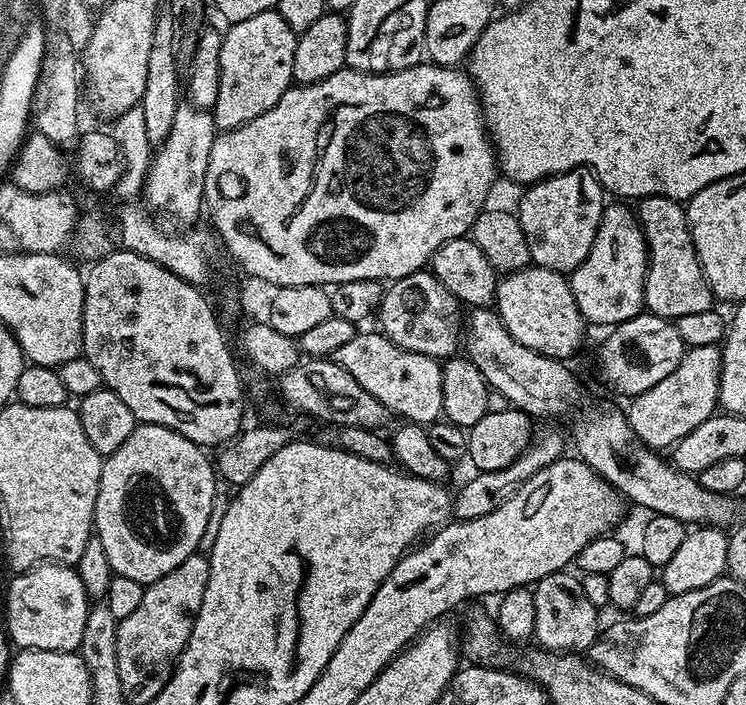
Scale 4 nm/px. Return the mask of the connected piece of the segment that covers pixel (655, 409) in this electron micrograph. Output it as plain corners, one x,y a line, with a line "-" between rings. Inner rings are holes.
715,344
688,348
679,366
667,378
662,378
662,382
658,382
658,386
650,386
650,390
631,397
627,401
628,408
626,407
626,415
628,421
636,437
645,446
653,450
671,449
682,438
686,438
686,434
690,434
690,430
694,430
697,426
702,426
702,422
706,422
706,418
713,416
717,411
720,399
722,356
723,351

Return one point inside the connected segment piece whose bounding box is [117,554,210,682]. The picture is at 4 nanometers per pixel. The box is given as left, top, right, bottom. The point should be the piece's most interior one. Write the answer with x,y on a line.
156,634

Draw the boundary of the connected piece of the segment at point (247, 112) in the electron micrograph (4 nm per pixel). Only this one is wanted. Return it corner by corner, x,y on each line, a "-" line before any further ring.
278,11
254,14
246,22
231,25
223,33
222,66
218,82
218,102
214,109
216,127
237,128
258,114
266,114
286,89
293,87
294,50
298,33
286,26
286,18

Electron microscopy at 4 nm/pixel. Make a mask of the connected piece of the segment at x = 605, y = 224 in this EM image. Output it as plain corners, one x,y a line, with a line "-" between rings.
612,203
605,207
598,226
598,234
594,238
594,246
590,246
590,254
586,254
586,258
570,274
574,302
578,302
578,310
584,315
585,321
589,325
615,326
640,315
644,308
644,279
648,269
648,243
644,240
644,231
640,229
640,222
636,218
635,211
631,207
623,208
620,205
623,203

